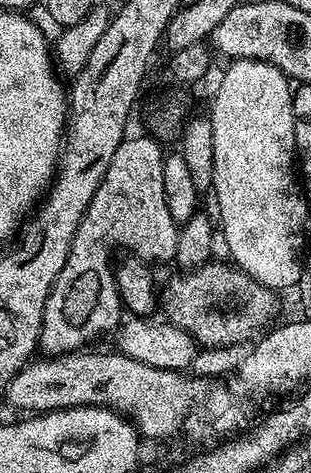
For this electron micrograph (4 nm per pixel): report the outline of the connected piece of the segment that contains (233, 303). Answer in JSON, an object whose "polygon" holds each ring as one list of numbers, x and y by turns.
{"polygon":[[211,259,198,269,178,276,182,277,172,278,166,290,161,290,160,309,166,312,163,313,165,320,188,330,199,346,207,350,222,346,242,347,249,337,257,338,271,324,269,321,274,317,275,290,253,281,237,265]]}

